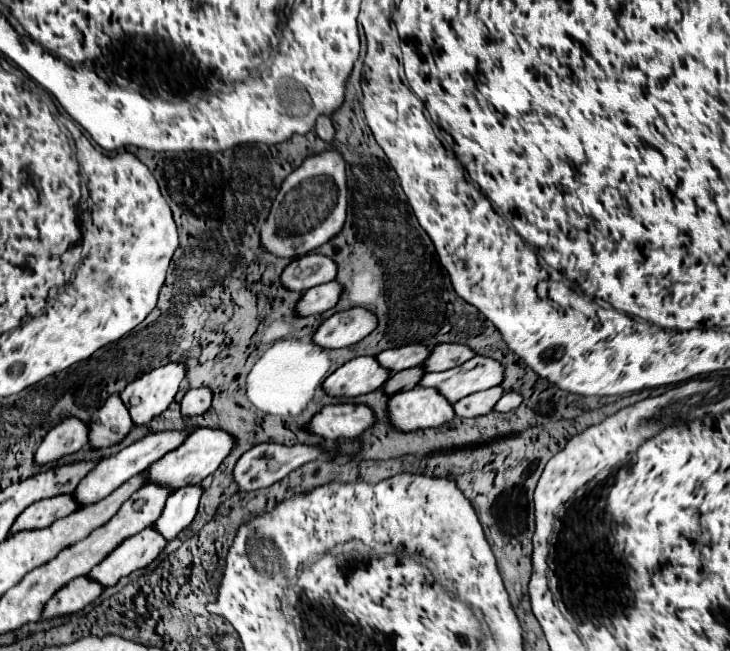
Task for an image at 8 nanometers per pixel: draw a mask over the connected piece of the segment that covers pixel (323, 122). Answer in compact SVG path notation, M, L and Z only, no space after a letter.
M318 117L314 131L316 131L316 135L318 135L322 141L326 141L326 143L330 143L330 141L334 139L334 127L332 127L330 117Z

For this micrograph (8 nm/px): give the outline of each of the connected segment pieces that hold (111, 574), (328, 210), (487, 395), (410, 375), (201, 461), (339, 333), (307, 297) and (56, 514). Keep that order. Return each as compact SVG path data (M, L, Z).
M146 527L142 533L126 539L118 545L102 563L98 563L86 577L90 581L100 583L102 587L112 587L120 577L130 575L136 569L144 569L150 565L158 553L166 547L166 541L154 533L154 529Z
M324 151L308 157L282 181L264 227L260 229L260 245L276 257L298 257L318 249L342 231L346 219L346 197L348 191L342 155L336 151Z
M494 387L494 389L486 389L486 391L478 391L474 395L468 395L460 401L456 401L454 413L458 417L480 417L486 415L494 409L494 401L498 401L498 397L502 397L502 387Z
M414 367L414 369L404 369L404 371L398 371L394 375L388 377L388 381L382 385L382 391L386 395L394 395L398 391L408 391L408 389L414 389L418 385L418 381L422 379L424 371L422 367Z
M196 429L180 447L166 453L162 459L152 463L146 471L142 471L144 485L158 485L168 487L172 491L178 491L186 485L198 485L204 477L212 475L218 465L224 461L224 457L234 447L234 437L218 431L218 429Z
M354 307L348 311L340 311L316 329L316 333L312 335L312 343L322 349L350 347L364 339L366 333L370 333L370 327L374 325L376 321L374 317L370 317L370 311L366 309Z
M334 281L322 283L322 285L302 293L300 301L294 307L294 315L296 317L320 315L320 313L332 309L336 303L338 303L338 285L334 285Z
M66 495L66 497L54 497L50 501L38 501L24 509L18 519L14 521L10 535L20 531L32 531L32 529L44 529L52 525L56 519L62 519L78 509L78 503Z

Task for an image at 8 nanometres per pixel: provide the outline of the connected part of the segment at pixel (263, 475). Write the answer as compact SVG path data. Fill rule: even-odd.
M260 443L254 445L252 449L248 449L234 465L234 481L242 491L256 491L256 489L264 489L270 487L272 483L284 479L290 471L298 469L300 465L320 459L324 455L322 449L318 447L308 447L308 445L294 445L294 447L286 447L286 445L278 445L278 443Z

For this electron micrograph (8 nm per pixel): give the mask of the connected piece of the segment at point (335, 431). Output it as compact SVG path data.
M330 405L320 409L308 423L306 429L326 441L358 437L374 421L372 411L366 405Z

